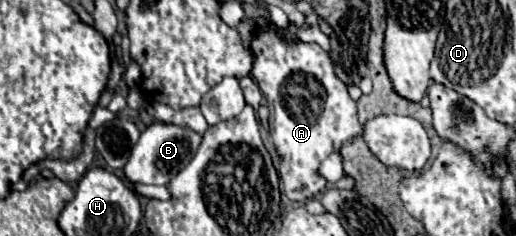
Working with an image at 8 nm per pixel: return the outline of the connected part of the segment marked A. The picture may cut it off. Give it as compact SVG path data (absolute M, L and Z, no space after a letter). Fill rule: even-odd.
M266 25L256 31L250 43L252 55L254 55L254 65L252 65L252 79L256 79L260 91L266 97L268 109L270 109L270 135L276 145L280 159L280 169L278 175L284 183L284 193L292 201L308 201L322 193L326 189L326 181L316 173L320 161L324 161L330 153L340 151L344 143L348 143L352 137L360 135L362 125L358 123L358 113L356 113L356 101L348 95L346 85L334 75L332 61L328 53L316 45L316 43L302 43L302 41L286 41L282 33Z

